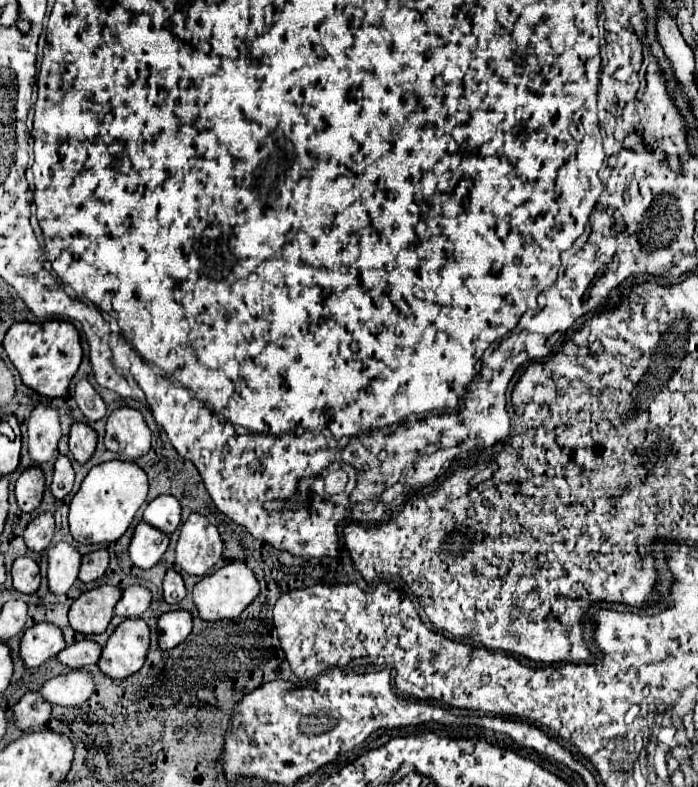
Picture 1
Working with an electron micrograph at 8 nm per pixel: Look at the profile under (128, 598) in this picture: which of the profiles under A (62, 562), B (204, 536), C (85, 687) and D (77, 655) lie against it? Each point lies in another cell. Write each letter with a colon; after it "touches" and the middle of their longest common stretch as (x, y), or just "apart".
A: apart
B: apart
C: apart
D: apart

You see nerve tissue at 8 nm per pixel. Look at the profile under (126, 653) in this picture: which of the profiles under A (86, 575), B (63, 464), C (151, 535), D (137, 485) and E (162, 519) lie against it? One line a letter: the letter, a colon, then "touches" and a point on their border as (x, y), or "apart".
A: apart
B: apart
C: apart
D: apart
E: apart

